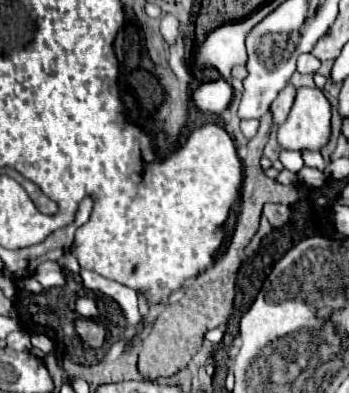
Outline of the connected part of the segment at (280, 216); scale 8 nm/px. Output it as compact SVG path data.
M266 203L265 207L263 207L263 215L269 219L269 223L275 229L281 229L281 227L285 227L289 223L291 209L283 207L283 205L277 205L277 203Z

